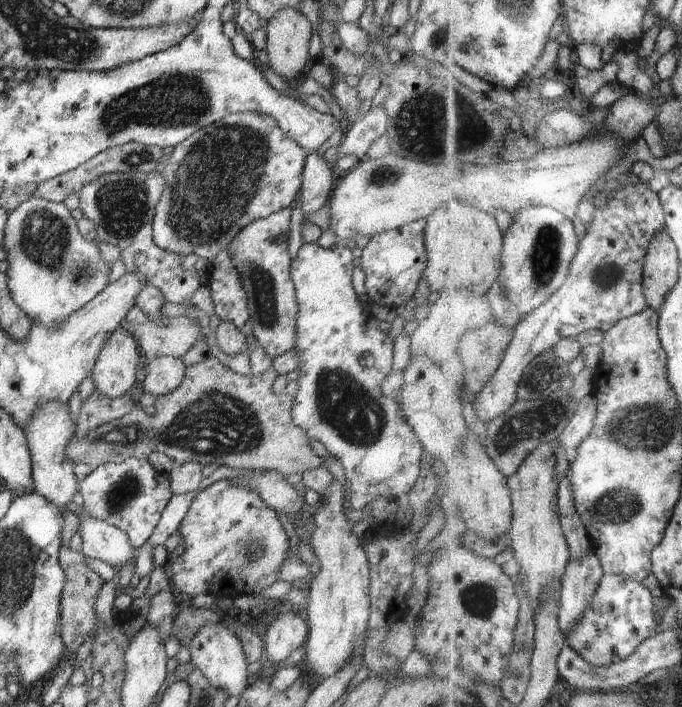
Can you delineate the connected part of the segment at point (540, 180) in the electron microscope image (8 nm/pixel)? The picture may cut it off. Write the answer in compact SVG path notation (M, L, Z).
M598 126L590 138L572 146L542 148L530 160L492 166L470 162L427 165L400 158L390 151L378 160L362 159L342 176L328 206L331 210L328 228L338 242L343 237L355 239L356 234L374 236L400 228L412 220L428 218L443 202L466 202L492 215L498 210L508 210L514 218L526 208L550 206L566 214L570 220L576 220L578 206L588 196L590 188L596 189L595 186L602 184L601 178L624 160L629 147L630 144L626 144L616 130Z

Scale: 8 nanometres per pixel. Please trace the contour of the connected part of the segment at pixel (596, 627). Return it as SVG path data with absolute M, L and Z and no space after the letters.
M605 574L590 608L565 637L567 643L590 664L612 666L630 658L646 640L663 633L661 623L661 605L644 584L622 574Z

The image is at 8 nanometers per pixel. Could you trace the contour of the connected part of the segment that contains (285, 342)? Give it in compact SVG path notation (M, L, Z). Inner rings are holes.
M285 208L272 213L268 220L258 218L246 224L226 248L246 292L252 334L272 359L293 350L296 344L298 304L290 276L292 259L288 254L290 214L292 208Z

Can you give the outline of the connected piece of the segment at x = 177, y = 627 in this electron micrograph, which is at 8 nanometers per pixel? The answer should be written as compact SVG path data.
M189 606L179 612L178 618L174 620L171 634L180 642L181 646L188 647L200 626L216 624L216 622L221 622L221 620L214 610L202 610Z

